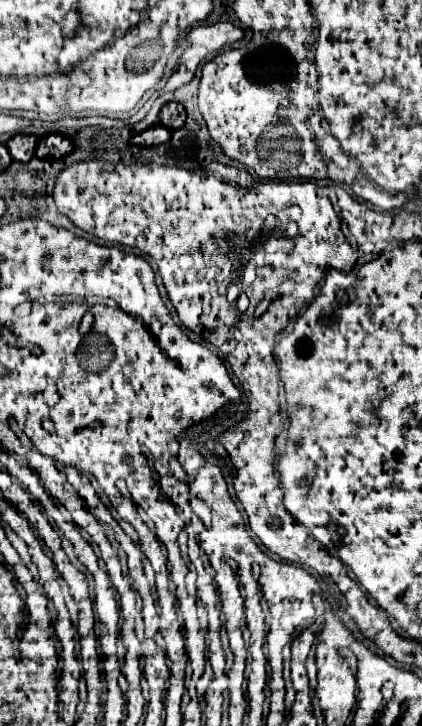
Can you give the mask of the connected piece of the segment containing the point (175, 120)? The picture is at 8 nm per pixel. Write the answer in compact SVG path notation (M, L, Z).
M177 102L165 104L161 108L161 112L159 112L159 120L171 132L183 128L183 124L185 124L185 108L183 108L183 104L177 104Z

